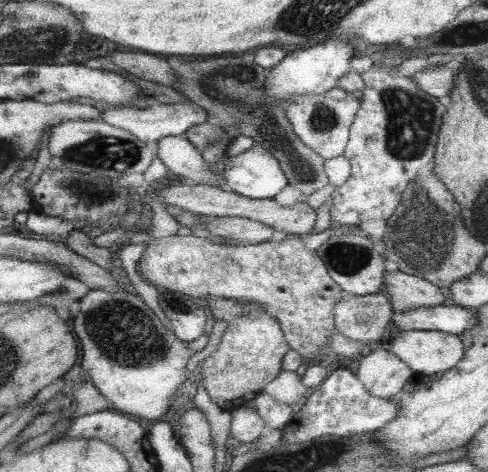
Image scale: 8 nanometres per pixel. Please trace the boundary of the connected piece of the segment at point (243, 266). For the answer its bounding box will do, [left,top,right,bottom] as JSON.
[136,235,345,363]

